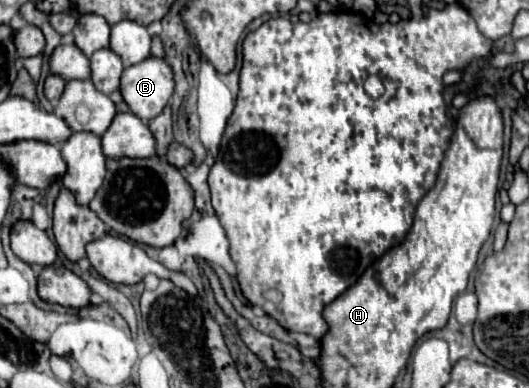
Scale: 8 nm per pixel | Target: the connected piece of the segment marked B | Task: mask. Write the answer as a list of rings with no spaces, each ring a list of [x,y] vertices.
[[[149,57],[125,69],[119,91],[129,109],[137,113],[137,117],[141,117],[143,121],[149,121],[159,115],[173,97],[173,69],[167,59]]]

